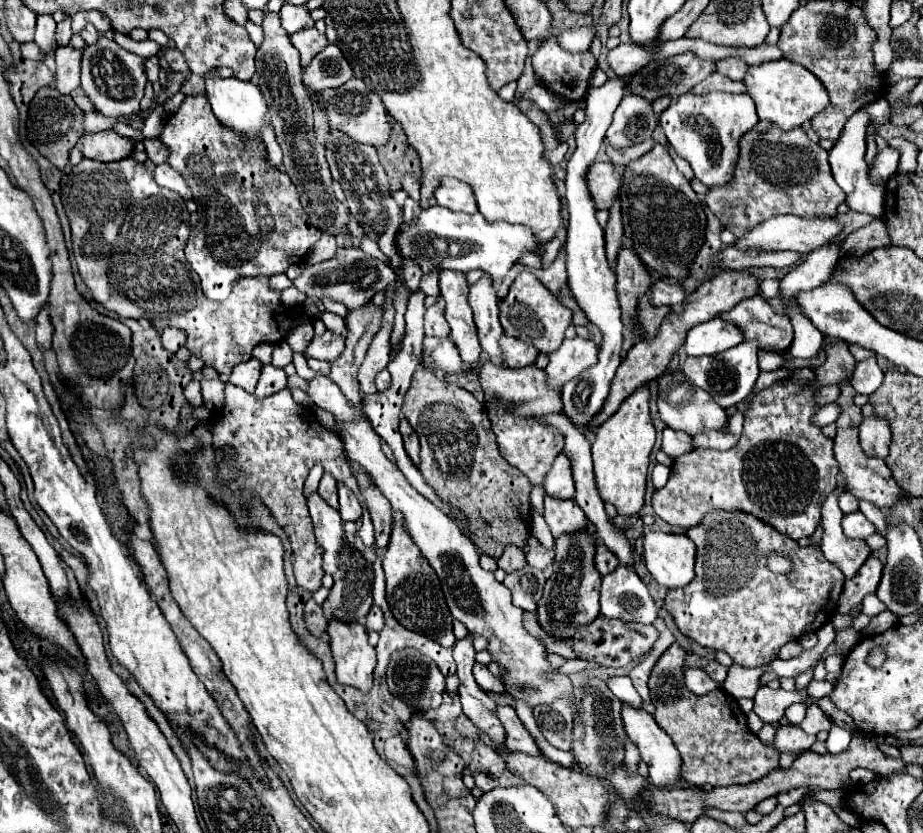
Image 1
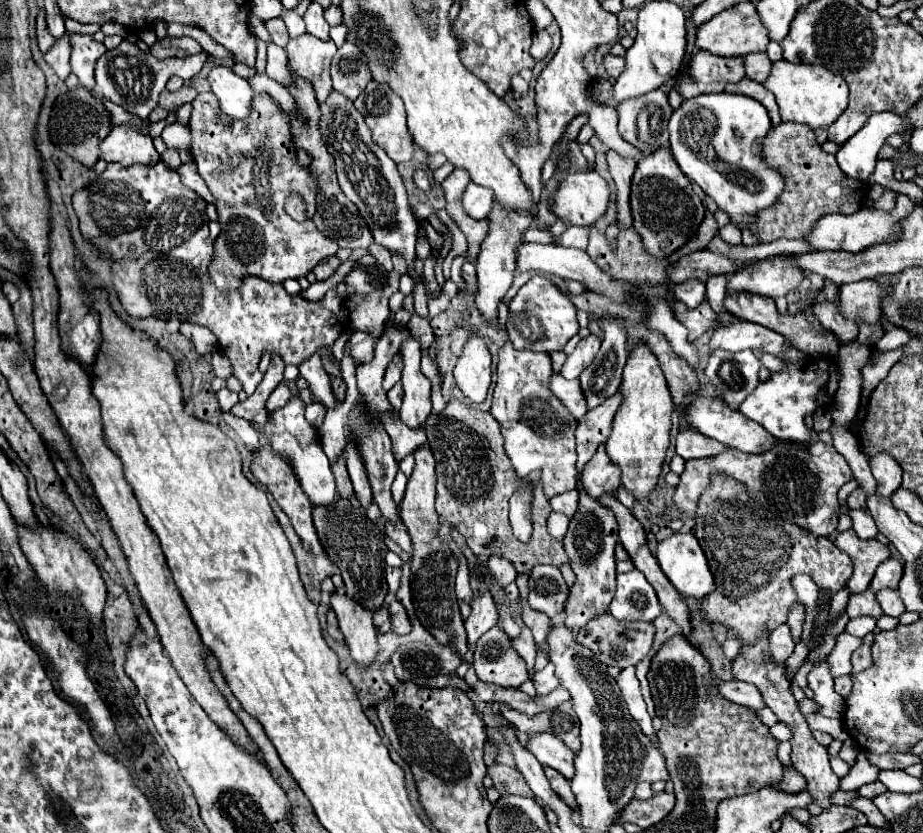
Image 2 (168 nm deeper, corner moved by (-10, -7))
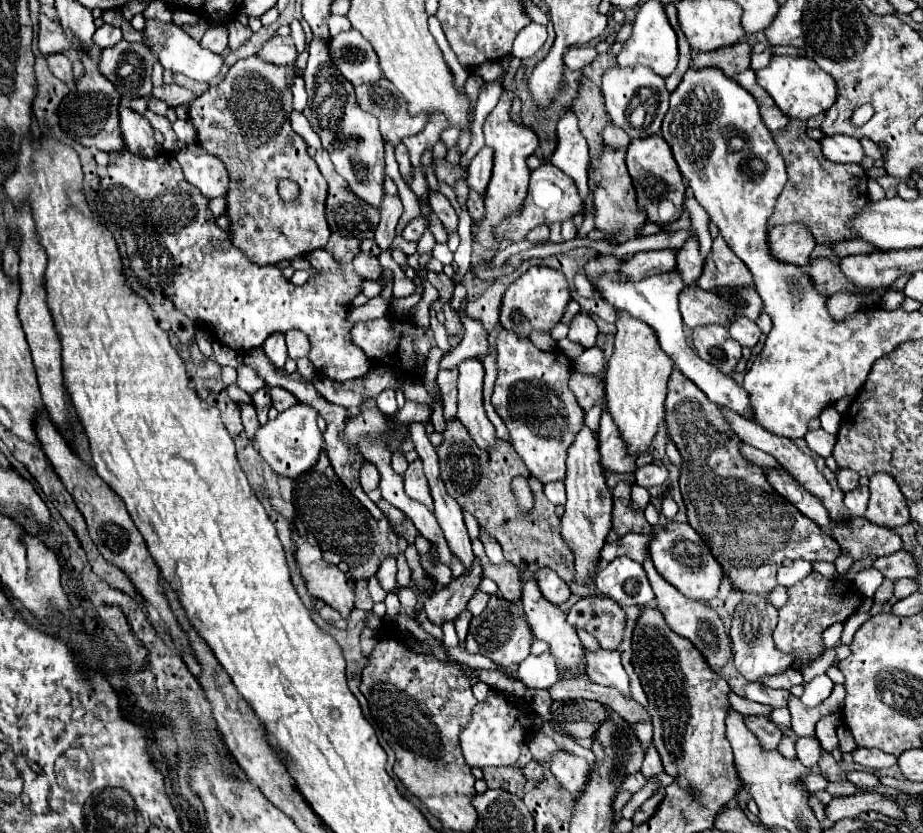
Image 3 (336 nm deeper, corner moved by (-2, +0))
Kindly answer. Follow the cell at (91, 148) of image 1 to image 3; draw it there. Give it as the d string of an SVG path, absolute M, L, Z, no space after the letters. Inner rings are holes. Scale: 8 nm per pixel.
M127 106L119 108L121 118L121 136L123 136L123 150L135 156L151 158L157 156L163 148L153 138L151 124L137 112L131 112Z

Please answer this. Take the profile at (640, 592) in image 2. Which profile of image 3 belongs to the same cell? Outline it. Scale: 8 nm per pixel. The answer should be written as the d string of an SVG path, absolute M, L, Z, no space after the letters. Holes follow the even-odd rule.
M617 558L601 568L595 586L621 606L649 606L655 600L643 566L629 558Z

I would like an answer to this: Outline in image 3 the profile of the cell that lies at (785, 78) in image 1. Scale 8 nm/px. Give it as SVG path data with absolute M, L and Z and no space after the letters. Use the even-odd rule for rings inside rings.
M773 56L769 66L757 72L757 82L775 100L779 110L789 118L809 120L821 112L827 112L837 98L837 84L831 74L823 72L807 56Z

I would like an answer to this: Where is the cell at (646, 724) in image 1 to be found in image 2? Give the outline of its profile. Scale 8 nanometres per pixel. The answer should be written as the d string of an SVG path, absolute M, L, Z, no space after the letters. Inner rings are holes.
M625 667L621 669L619 677L617 677L617 685L621 689L621 695L629 707L629 713L637 719L639 727L643 729L643 733L653 741L653 745L657 745L655 739L655 731L651 725L651 715L645 709L645 701L641 697L641 689L639 689L639 681L635 677L635 667Z

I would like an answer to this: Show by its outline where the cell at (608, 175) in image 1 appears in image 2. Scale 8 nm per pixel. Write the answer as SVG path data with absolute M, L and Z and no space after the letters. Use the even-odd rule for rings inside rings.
M597 171L567 175L549 197L549 209L569 225L593 225L607 209L609 185Z

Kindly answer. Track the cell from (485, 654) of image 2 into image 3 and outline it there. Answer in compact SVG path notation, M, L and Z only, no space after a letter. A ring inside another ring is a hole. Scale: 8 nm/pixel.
M493 594L487 608L479 616L473 616L465 640L465 648L469 654L483 654L499 666L513 666L513 664L521 664L529 656L531 640L533 636L531 630L527 628L527 622L523 620L521 602L507 602L497 594Z

